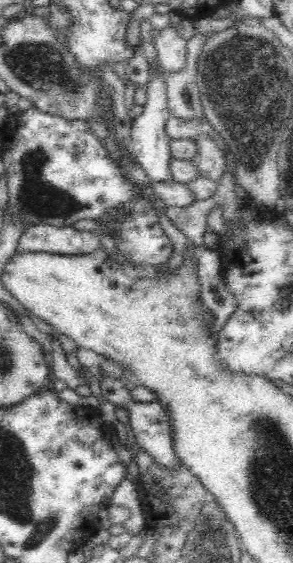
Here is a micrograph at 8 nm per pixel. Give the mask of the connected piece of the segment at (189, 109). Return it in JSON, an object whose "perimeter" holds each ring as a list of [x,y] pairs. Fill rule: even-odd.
{"perimeter":[[[194,34],[185,41],[184,65],[173,72],[165,72],[169,115],[182,121],[205,119],[198,88],[198,59],[206,42],[206,37]]]}

